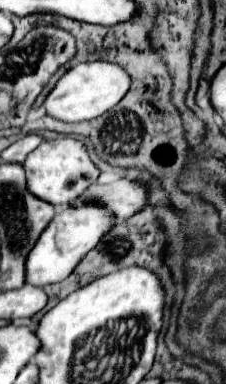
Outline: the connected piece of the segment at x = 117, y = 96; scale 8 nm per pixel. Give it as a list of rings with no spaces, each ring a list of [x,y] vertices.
[[[95,60],[95,62],[83,62],[67,70],[57,86],[49,92],[47,100],[43,102],[43,108],[47,110],[49,116],[63,120],[63,122],[85,122],[93,120],[107,110],[111,110],[129,90],[131,78],[123,66],[115,62],[105,62],[105,60]]]

